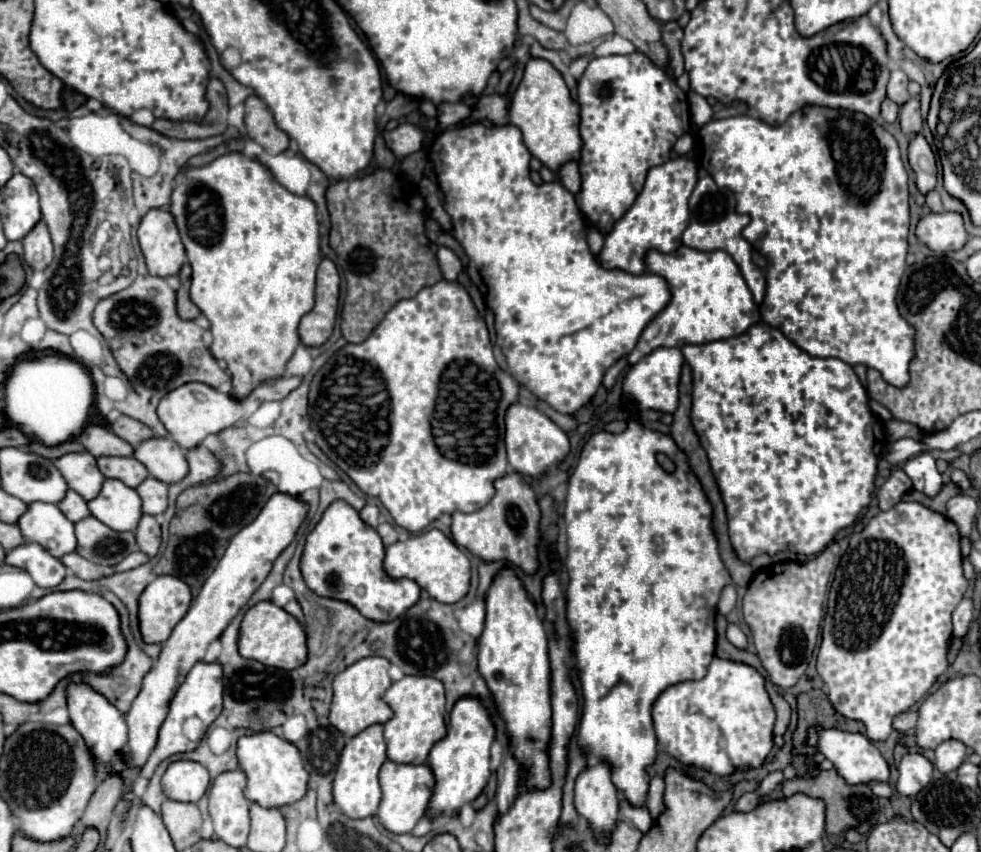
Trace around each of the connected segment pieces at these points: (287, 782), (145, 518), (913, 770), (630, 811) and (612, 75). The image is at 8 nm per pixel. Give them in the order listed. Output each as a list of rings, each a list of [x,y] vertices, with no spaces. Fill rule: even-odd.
[[[258,732],[238,740],[238,760],[240,770],[248,776],[248,786],[244,790],[246,798],[258,802],[264,808],[280,808],[302,800],[308,792],[310,774],[304,768],[300,750],[274,732]]]
[[[142,514],[140,524],[136,528],[136,544],[140,546],[140,550],[148,556],[156,556],[158,548],[160,548],[160,524],[156,522],[154,516],[150,514]]]
[[[906,754],[904,758],[902,758],[902,762],[898,764],[898,774],[900,774],[900,778],[898,778],[898,784],[896,784],[896,790],[902,794],[902,796],[916,796],[930,780],[932,780],[932,762],[926,758],[926,756],[922,756],[922,754]]]
[[[622,798],[620,800],[620,814],[626,816],[640,832],[650,830],[650,826],[652,826],[652,814],[650,814],[646,804],[644,806],[634,806],[626,798]]]
[[[642,52],[612,54],[590,60],[584,74],[578,78],[578,104],[580,104],[580,138],[582,138],[582,150],[580,150],[582,186],[576,194],[576,204],[580,208],[584,226],[594,228],[606,236],[612,230],[612,226],[622,218],[622,214],[632,206],[634,198],[642,190],[646,170],[650,166],[666,162],[670,158],[676,140],[684,132],[690,132],[692,126],[690,108],[686,102],[686,92],[680,90],[678,84],[662,68],[654,66]]]

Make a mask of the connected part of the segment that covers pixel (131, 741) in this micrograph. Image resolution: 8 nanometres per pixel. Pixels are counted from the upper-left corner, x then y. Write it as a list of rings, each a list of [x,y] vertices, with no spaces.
[[[276,492],[264,504],[260,514],[244,526],[228,544],[220,564],[210,574],[210,578],[200,588],[186,616],[176,624],[170,638],[162,644],[162,652],[154,662],[152,670],[144,676],[142,690],[132,702],[132,708],[126,714],[128,720],[128,754],[134,760],[136,770],[146,762],[152,748],[158,740],[158,730],[168,714],[168,706],[178,686],[184,682],[190,668],[200,662],[206,654],[206,648],[222,636],[232,618],[248,604],[258,586],[266,580],[272,570],[274,560],[282,554],[282,550],[294,540],[300,524],[308,514],[308,504],[298,496],[290,496],[284,492]]]

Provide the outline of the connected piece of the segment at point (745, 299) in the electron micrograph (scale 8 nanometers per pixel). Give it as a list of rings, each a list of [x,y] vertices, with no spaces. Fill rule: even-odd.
[[[688,246],[664,254],[650,250],[646,254],[646,270],[662,276],[670,288],[670,302],[652,318],[652,322],[640,334],[636,348],[630,352],[628,362],[634,364],[660,346],[686,346],[708,344],[716,340],[728,340],[746,332],[750,326],[762,320],[758,304],[754,302],[736,262],[724,250],[700,252]]]

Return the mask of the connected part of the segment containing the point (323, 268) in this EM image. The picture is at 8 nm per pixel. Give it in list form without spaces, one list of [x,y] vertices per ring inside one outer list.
[[[324,258],[316,272],[316,306],[300,320],[304,346],[322,346],[334,330],[340,296],[340,276],[330,258]]]

